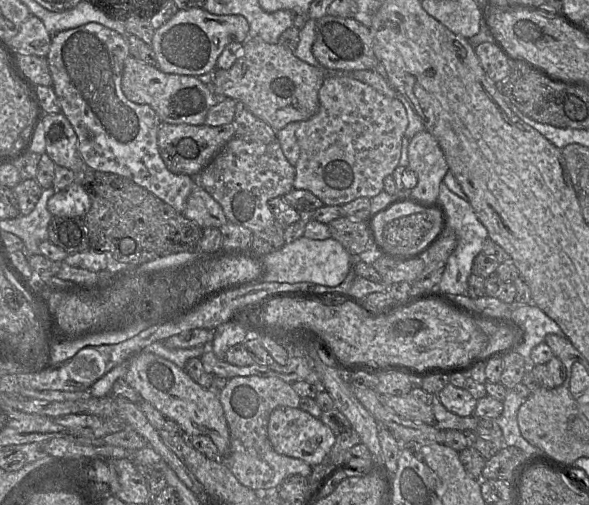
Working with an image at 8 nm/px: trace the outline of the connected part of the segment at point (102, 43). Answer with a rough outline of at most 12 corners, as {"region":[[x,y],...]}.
{"region":[[53,35],[46,61],[86,167],[183,214],[194,177],[166,168],[162,122],[123,94],[126,38]]}

